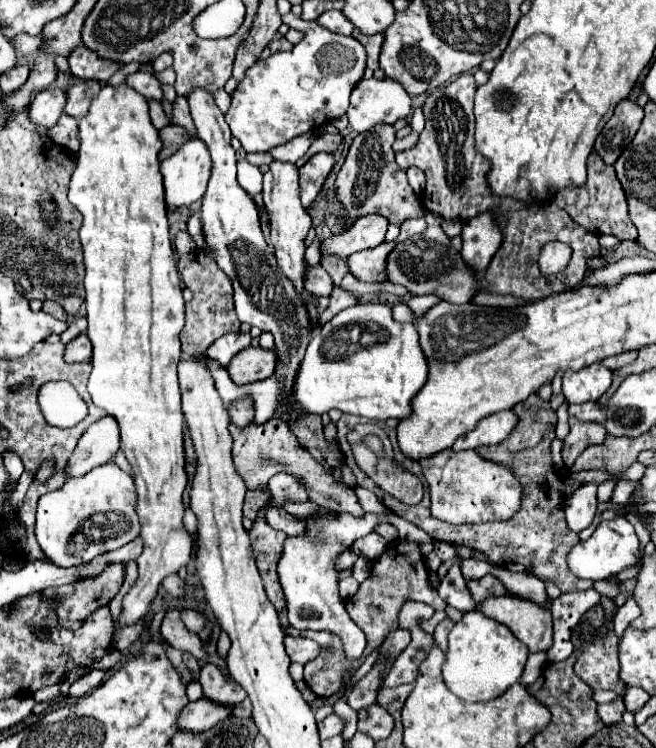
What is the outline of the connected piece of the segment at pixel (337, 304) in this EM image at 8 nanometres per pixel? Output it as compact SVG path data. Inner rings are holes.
M336 286L330 297L330 302L328 308L324 310L324 312L320 312L318 314L318 322L320 322L320 326L324 326L326 322L330 322L340 310L344 310L344 308L348 308L348 306L354 306L356 302L358 302L358 298L353 293L343 290L341 287Z

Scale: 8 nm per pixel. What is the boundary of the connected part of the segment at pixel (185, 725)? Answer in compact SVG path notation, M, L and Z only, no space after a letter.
M200 698L182 708L182 714L178 716L178 730L182 732L210 730L222 718L230 716L230 712L232 712L230 706L218 706L206 698Z

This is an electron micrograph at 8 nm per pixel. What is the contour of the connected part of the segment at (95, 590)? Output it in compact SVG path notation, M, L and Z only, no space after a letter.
M114 564L108 566L100 576L76 582L72 586L46 588L42 594L46 598L60 596L62 602L56 606L58 624L70 630L82 626L82 620L100 606L106 606L116 592L120 590L124 580L124 566Z

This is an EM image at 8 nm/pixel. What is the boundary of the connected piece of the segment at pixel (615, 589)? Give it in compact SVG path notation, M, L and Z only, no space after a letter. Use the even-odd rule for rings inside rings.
M615 580L597 581L594 583L594 588L600 595L604 595L612 599L615 599L620 592L618 582Z

